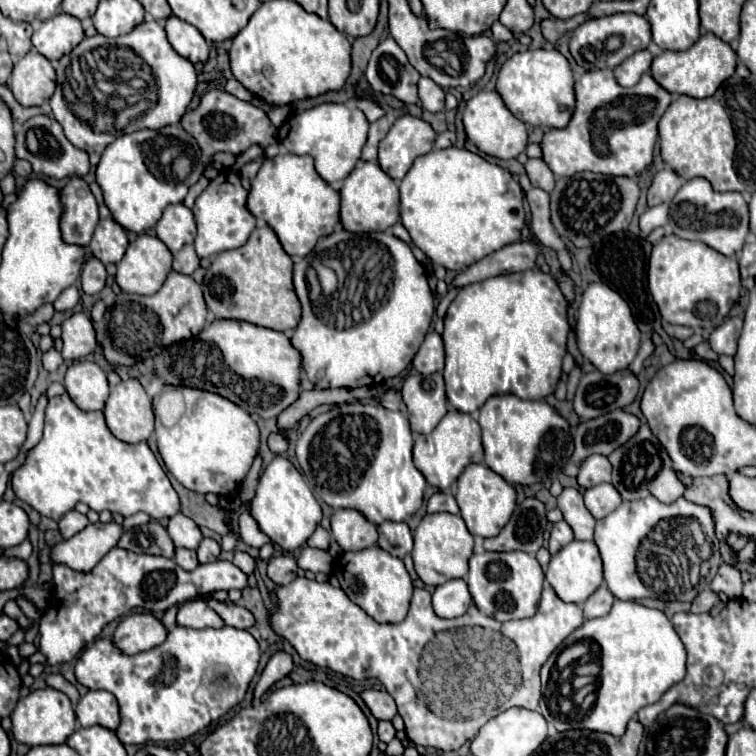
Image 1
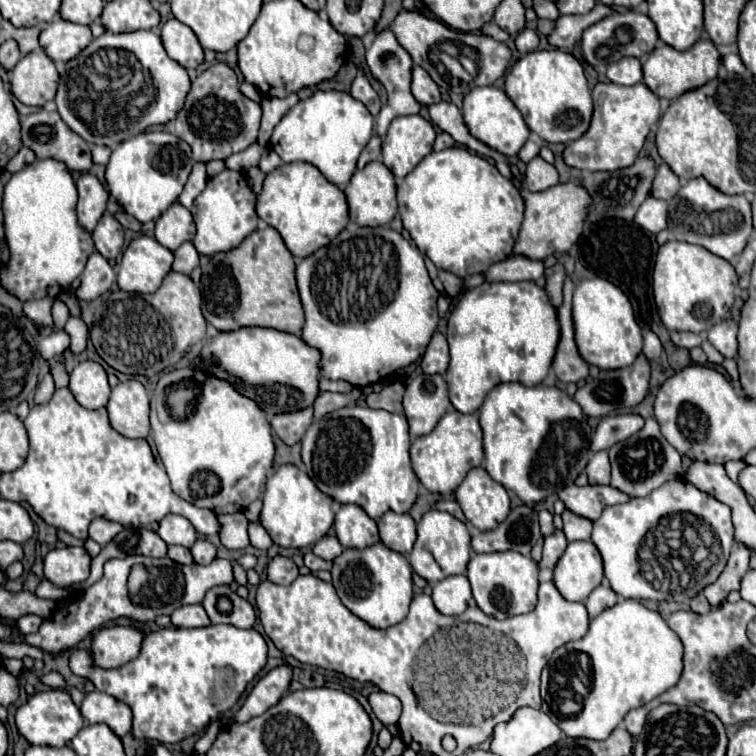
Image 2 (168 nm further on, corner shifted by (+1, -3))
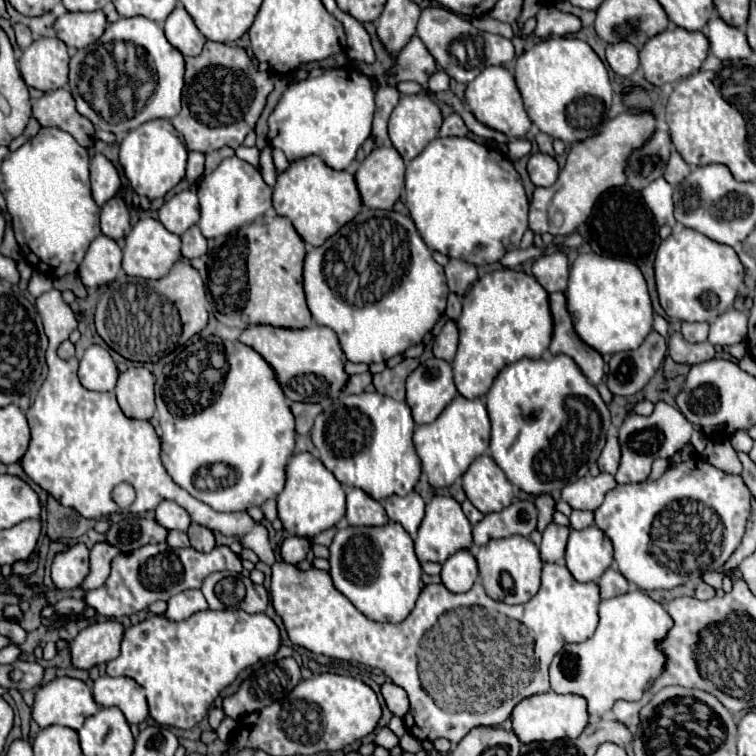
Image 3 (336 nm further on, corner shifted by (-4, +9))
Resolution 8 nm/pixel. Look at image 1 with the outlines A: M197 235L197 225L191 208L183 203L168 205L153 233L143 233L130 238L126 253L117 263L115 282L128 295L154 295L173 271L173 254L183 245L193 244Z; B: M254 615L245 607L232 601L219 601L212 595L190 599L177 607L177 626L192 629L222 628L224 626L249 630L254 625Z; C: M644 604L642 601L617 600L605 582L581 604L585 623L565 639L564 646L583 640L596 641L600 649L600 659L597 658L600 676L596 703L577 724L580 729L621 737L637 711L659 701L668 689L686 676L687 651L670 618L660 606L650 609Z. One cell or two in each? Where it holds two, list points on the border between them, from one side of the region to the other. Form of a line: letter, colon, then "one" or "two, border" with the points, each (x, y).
A: two, border (153, 232), (162, 243), (172, 254)
B: two, border (206, 598), (207, 604), (225, 625)
C: two, border (617, 600), (605, 615), (585, 620)

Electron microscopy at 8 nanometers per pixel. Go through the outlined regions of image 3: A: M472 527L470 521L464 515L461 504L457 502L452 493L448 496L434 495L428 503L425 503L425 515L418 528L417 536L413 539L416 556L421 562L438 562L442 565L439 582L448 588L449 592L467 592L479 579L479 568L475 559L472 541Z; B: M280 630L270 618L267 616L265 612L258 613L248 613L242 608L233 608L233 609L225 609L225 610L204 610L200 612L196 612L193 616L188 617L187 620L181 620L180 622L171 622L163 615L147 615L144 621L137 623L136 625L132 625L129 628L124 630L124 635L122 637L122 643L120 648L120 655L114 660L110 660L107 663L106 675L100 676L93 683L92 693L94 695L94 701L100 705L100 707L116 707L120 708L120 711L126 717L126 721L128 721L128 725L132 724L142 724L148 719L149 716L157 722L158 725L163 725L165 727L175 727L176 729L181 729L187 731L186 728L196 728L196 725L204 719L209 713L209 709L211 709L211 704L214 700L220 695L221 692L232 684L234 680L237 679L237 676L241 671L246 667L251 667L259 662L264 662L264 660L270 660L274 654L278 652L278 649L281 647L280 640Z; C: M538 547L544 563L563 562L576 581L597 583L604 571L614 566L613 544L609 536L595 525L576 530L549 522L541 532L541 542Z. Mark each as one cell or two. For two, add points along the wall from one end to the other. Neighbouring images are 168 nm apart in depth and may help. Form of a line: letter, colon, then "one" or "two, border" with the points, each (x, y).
A: two, border (471, 549), (465, 548), (455, 551), (442, 564)
B: two, border (106, 675), (127, 675), (131, 677), (144, 691), (149, 715)
C: two, border (571, 529), (565, 545), (563, 562)

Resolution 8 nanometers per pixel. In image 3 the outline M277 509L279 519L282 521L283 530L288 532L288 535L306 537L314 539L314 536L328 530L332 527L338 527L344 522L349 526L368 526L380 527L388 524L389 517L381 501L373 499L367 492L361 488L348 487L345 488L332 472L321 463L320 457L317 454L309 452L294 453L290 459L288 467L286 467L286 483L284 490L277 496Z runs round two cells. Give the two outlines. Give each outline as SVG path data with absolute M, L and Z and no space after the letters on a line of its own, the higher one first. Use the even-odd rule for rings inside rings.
M309 452L304 453L294 453L292 455L292 459L290 459L288 467L286 467L286 483L284 485L284 490L280 492L280 495L277 496L277 509L279 519L282 521L283 530L288 532L288 535L298 536L298 537L306 537L309 539L314 539L314 536L320 534L320 532L324 532L324 530L328 530L332 527L338 527L339 524L342 524L345 520L346 515L346 488L342 485L336 477L332 474L332 472L328 471L328 468L324 466L324 463L321 463L320 457L317 454L312 454Z
M346 488L345 523L349 526L380 527L388 524L389 517L381 501L373 499L361 488Z

